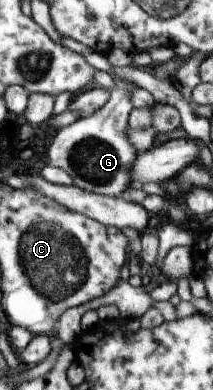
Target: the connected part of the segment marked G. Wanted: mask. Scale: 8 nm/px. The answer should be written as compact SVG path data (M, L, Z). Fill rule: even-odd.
M61 37L61 44L83 56L87 63L94 64L99 70L109 73L116 82L116 88L109 91L110 98L100 110L58 130L49 145L49 165L65 170L71 176L72 185L86 192L103 197L121 197L127 187L132 186L131 166L138 158L138 153L127 136L128 119L134 110L127 89L137 86L114 76L113 66L108 63L107 56L93 51L89 46L67 37Z

